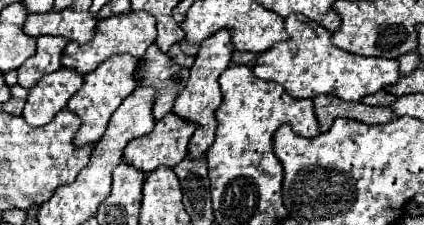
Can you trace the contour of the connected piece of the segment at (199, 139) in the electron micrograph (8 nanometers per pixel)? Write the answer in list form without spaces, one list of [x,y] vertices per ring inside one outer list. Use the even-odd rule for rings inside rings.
[[[219,30],[215,36],[209,36],[201,46],[199,46],[199,54],[195,58],[195,64],[191,68],[191,76],[187,80],[187,86],[183,88],[183,92],[177,96],[173,112],[187,120],[197,124],[195,134],[189,140],[189,156],[203,156],[209,146],[215,140],[215,110],[221,106],[221,88],[219,88],[219,76],[221,72],[229,66],[231,62],[231,54],[233,54],[233,44],[231,44],[231,32],[229,30]]]

